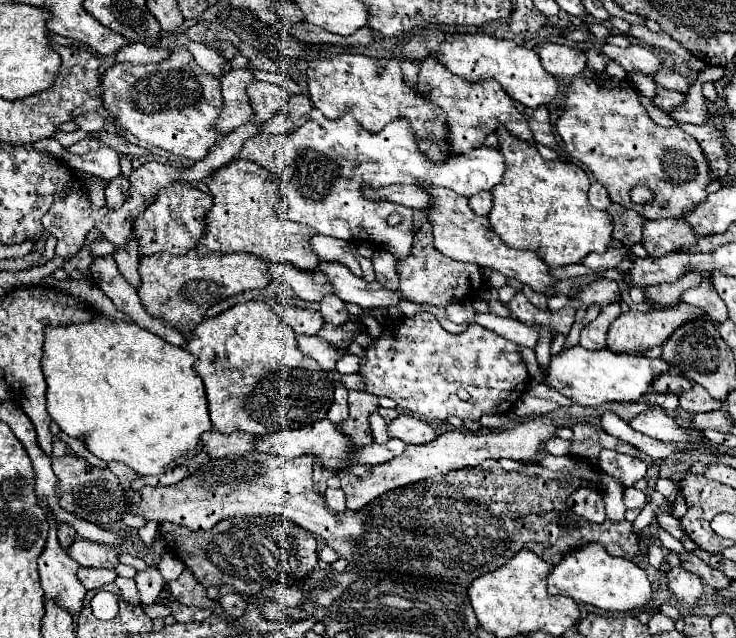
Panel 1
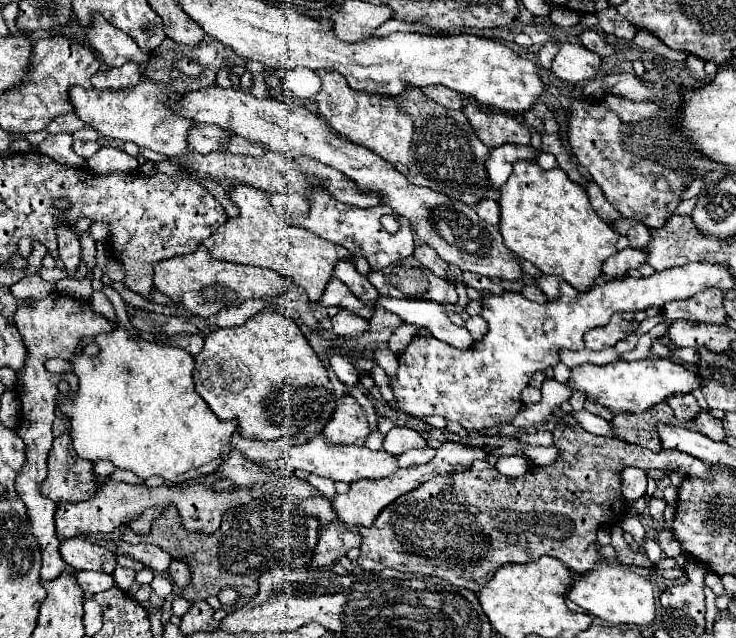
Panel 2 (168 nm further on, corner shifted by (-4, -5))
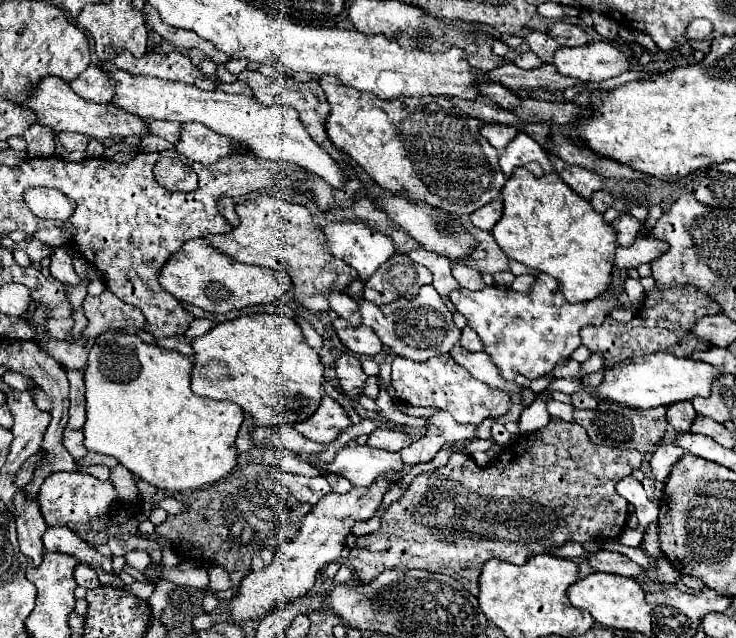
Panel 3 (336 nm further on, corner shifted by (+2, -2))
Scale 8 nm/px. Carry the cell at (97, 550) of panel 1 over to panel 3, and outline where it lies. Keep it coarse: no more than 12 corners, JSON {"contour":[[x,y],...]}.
{"contour":[[49,526],[47,552],[65,552],[93,568],[113,572],[111,558],[95,552],[67,526]]}

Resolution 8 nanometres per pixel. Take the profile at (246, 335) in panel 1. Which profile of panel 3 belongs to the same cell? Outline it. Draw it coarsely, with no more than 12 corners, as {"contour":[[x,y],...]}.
{"contour":[[285,314],[221,322],[191,346],[191,390],[255,426],[321,402],[321,358]]}

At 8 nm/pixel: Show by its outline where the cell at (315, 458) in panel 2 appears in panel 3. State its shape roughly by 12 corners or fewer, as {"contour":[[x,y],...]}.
{"contour":[[345,446],[327,472],[353,486],[389,478],[401,482],[399,454]]}

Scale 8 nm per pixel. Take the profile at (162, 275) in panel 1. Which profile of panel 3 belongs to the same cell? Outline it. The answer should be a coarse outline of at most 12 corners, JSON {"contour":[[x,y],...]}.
{"contour":[[195,238],[159,284],[211,314],[271,304],[287,272],[225,258]]}

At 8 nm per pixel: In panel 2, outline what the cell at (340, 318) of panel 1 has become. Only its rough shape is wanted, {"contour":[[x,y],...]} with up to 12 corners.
{"contour":[[341,309],[331,317],[333,331],[341,337],[359,335],[367,319]]}

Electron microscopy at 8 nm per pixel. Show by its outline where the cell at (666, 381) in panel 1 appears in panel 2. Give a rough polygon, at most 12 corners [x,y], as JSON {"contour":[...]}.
{"contour":[[693,395],[667,399],[679,421],[693,419],[701,407]]}

